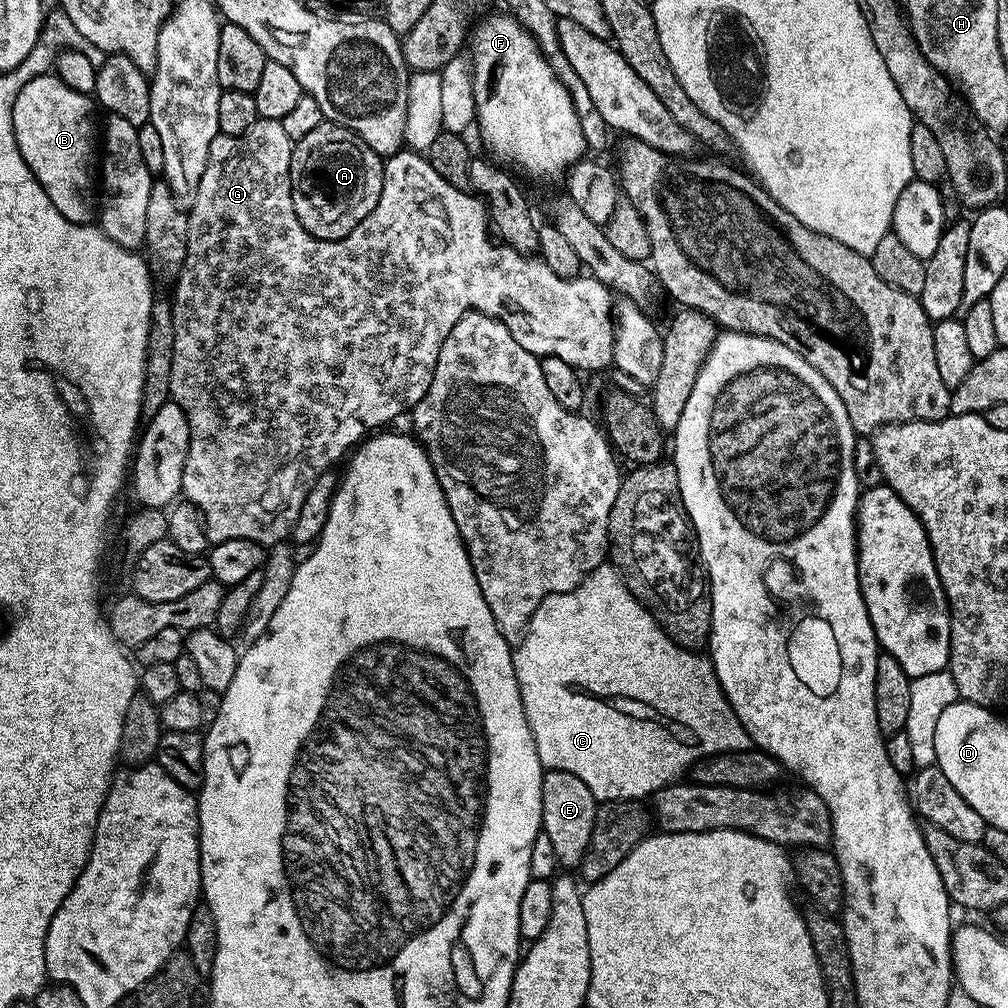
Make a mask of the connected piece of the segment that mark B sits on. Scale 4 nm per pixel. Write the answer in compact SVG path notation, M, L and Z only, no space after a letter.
M41 74L36 76L22 90L18 90L18 98L14 98L14 138L18 142L18 150L30 166L34 178L46 190L46 198L54 202L58 214L75 224L86 224L93 219L98 208L98 196L92 191L98 188L98 120L96 112L98 105L87 92L79 92L66 82L62 82L59 75Z

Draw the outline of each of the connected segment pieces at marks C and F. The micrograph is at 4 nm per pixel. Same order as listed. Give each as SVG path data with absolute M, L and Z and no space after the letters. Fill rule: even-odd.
M602 563L593 572L589 572L588 577L574 590L554 594L544 599L538 606L538 610L534 610L519 644L515 645L512 661L514 662L514 674L518 678L518 690L522 694L526 722L532 731L540 763L545 769L562 770L574 774L574 778L582 778L582 782L590 786L598 802L639 801L643 792L651 794L659 788L665 788L668 784L677 783L683 777L680 775L683 772L685 775L697 760L707 760L709 756L717 756L720 752L745 752L753 747L752 739L742 726L742 722L738 722L738 714L734 714L718 682L711 659L699 651L688 651L676 645L659 627L651 613L632 596L611 563Z
M511 14L503 15L485 15L470 32L470 61L476 103L475 123L478 128L480 126L480 136L484 139L485 146L493 152L491 155L497 161L506 160L517 164L542 180L552 180L555 176L563 177L586 152L582 126L578 126L574 102L558 74L554 74L554 70L546 62L536 39Z

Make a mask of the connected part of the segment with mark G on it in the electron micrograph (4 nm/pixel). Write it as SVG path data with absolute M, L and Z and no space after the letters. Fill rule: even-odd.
M259 118L254 126L250 126L250 130L240 136L214 137L210 142L206 170L202 170L202 182L198 182L196 197L190 202L186 262L174 281L176 296L171 297L174 350L169 394L171 403L178 405L186 414L186 422L190 426L190 442L180 491L183 499L200 512L204 532L212 542L246 538L265 546L281 543L291 533L292 523L298 518L298 510L302 510L302 502L306 502L306 494L310 494L310 486L314 486L316 479L329 471L335 460L343 461L350 450L355 449L369 434L391 425L388 423L395 416L402 415L404 411L405 415L416 407L434 378L438 350L442 350L446 334L454 330L456 323L467 312L481 312L502 322L506 330L514 334L514 342L518 342L522 350L530 350L530 354L541 358L562 358L562 362L581 373L596 372L612 364L614 296L610 288L589 274L560 278L554 274L554 270L550 270L550 266L546 266L544 260L532 254L516 252L503 242L497 243L490 235L485 213L477 197L463 188L450 186L450 182L446 182L446 178L442 178L442 174L430 166L427 155L416 150L401 150L395 156L387 157L378 206L374 206L374 210L370 210L370 214L366 214L366 218L362 218L362 222L358 222L358 226L354 226L346 238L319 240L302 227L298 222L298 214L294 214L290 182L293 143L286 130L282 130L279 120Z

